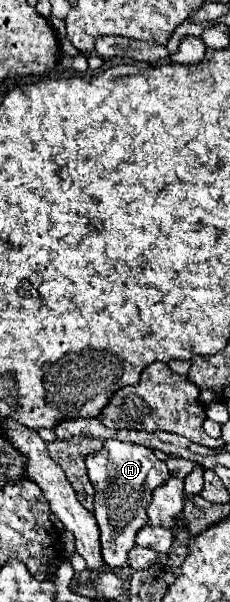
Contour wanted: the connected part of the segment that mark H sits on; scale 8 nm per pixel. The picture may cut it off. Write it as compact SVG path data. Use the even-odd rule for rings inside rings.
M104 440L104 448L100 452L86 456L86 468L96 490L94 516L100 526L104 562L110 568L128 566L128 552L134 546L134 536L144 524L148 524L146 510L152 502L152 492L158 486L164 486L170 478L166 462L156 458L154 450L146 446L120 440Z

